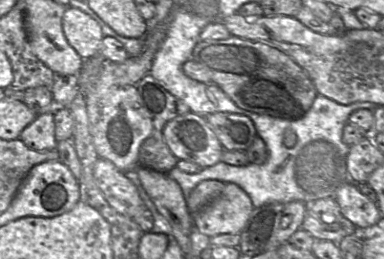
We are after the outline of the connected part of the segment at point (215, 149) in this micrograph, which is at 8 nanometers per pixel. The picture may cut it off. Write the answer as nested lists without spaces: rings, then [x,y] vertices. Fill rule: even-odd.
[[[188,112],[168,121],[163,140],[178,160],[193,162],[203,168],[221,161],[224,151],[204,116]]]

